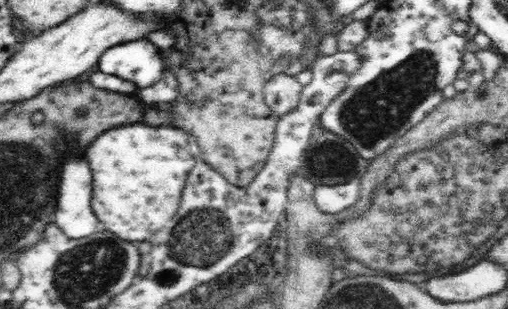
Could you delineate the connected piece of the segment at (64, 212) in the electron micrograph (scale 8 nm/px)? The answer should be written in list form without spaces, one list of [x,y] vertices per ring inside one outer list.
[[[84,158],[78,162],[66,162],[66,170],[62,170],[59,186],[58,204],[54,212],[54,222],[70,238],[89,237],[98,232],[98,220],[90,206],[92,200],[92,182],[90,168]]]

